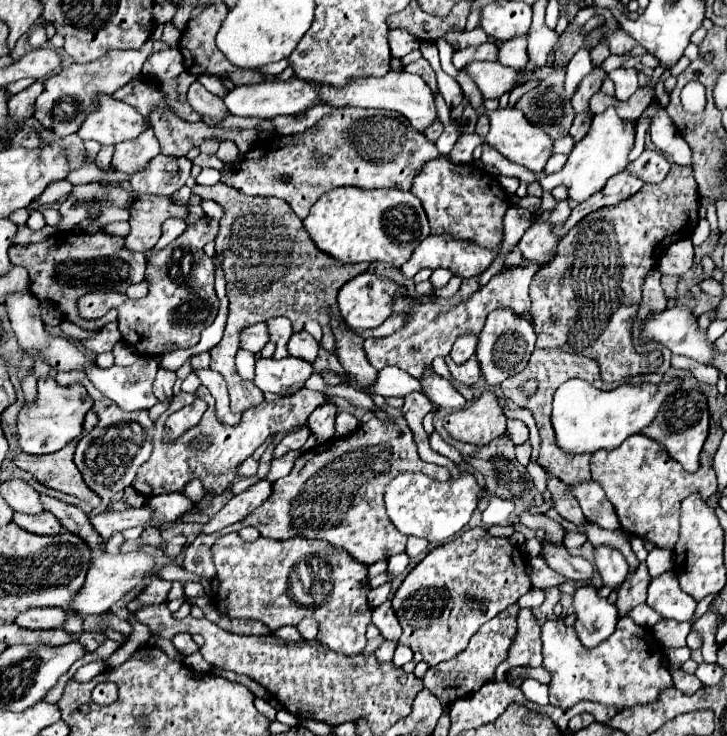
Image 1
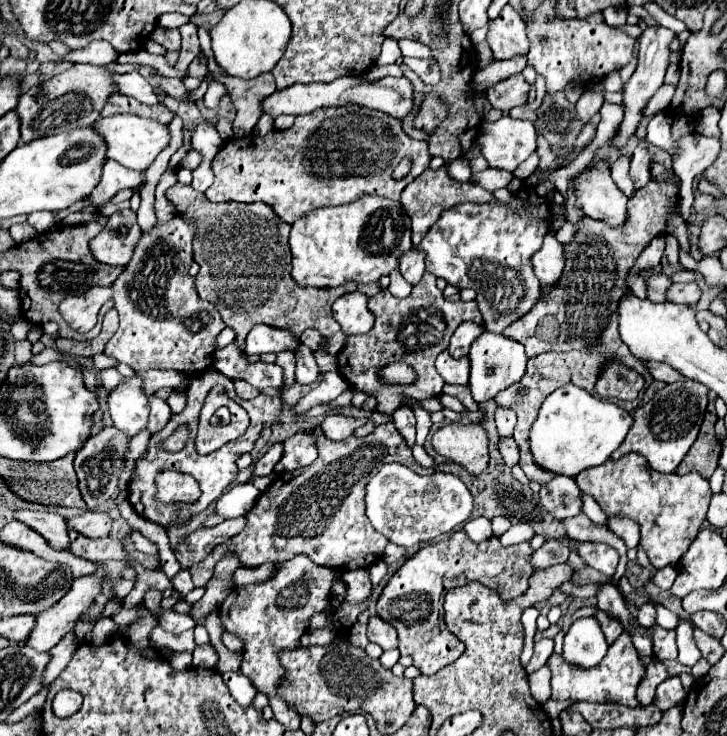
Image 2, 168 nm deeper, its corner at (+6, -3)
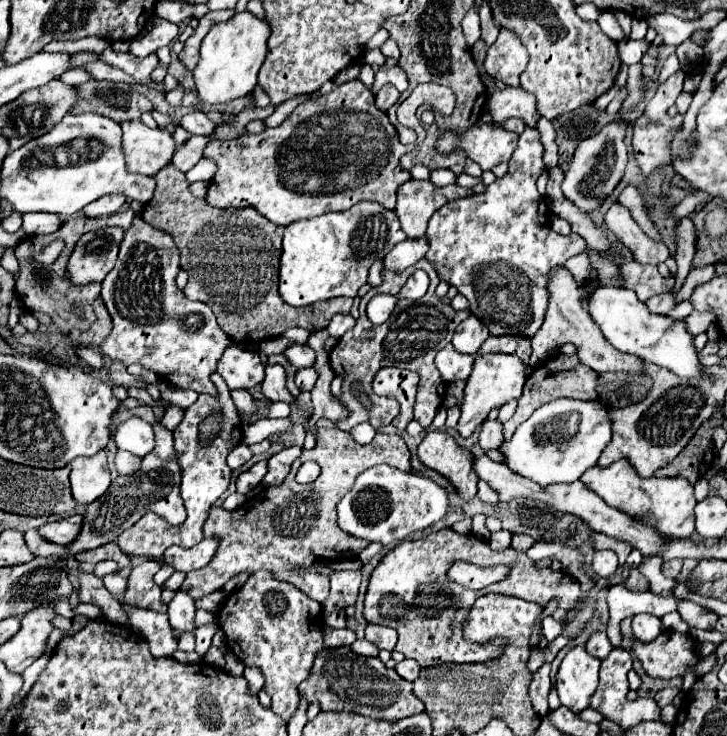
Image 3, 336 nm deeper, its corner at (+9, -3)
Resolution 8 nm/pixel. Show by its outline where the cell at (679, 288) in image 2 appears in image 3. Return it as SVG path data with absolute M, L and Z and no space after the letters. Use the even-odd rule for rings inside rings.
M661 293L661 295L657 295L657 297L651 297L647 303L645 303L647 307L649 307L649 311L653 311L653 313L663 313L663 315L667 315L673 307L675 307L675 293Z

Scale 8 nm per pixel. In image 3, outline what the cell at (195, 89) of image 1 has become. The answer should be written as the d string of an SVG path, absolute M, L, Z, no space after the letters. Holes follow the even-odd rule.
M107 47L103 53L101 53L101 59L109 65L115 65L119 69L123 69L125 73L129 73L135 81L139 83L147 83L151 79L151 73L155 71L155 67L159 65L159 57L157 53L151 53L149 57L145 59L139 59L131 53L115 53L111 47Z

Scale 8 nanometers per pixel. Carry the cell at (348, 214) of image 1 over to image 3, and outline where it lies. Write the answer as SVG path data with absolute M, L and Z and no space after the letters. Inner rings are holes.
M361 201L347 211L299 219L287 225L283 233L279 293L285 303L295 307L341 295L355 297L357 289L367 283L371 265L405 239L395 211L373 201Z

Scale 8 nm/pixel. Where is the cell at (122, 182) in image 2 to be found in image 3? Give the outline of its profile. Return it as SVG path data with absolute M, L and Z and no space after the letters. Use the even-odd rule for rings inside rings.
M103 195L103 199L95 199L93 203L89 203L89 207L85 207L83 213L87 217L105 217L117 213L123 203L125 203L123 195Z

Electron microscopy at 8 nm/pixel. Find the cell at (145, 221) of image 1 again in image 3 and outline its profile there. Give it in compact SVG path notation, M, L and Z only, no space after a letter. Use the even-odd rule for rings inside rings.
M103 227L85 233L77 241L75 251L69 259L69 279L73 279L75 285L103 281L117 261L123 237L125 229L121 227Z

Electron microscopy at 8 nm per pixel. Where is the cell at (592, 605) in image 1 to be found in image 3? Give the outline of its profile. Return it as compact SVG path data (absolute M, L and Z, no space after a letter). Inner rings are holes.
M585 645L573 647L561 661L557 671L557 693L565 707L573 713L589 707L589 697L597 687L601 661L585 651Z

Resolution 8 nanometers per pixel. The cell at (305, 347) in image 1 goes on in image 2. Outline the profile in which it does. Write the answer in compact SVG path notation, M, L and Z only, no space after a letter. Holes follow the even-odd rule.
M300 345L300 351L296 351L296 381L300 385L312 385L320 375L318 363L314 359L314 353L308 351L308 347Z

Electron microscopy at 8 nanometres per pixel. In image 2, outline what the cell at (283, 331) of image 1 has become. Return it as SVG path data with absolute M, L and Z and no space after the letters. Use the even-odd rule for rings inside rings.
M284 351L284 355L278 355L278 359L276 359L276 365L280 365L284 371L284 387L292 387L296 383L294 363L296 363L296 359L294 359L294 355L288 355L288 351Z

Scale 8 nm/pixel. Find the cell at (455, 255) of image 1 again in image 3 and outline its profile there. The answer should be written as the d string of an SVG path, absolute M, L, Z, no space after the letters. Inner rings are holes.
M527 127L521 133L519 145L509 161L509 171L505 177L497 179L487 187L485 193L481 195L471 195L463 199L449 201L443 205L439 211L433 213L429 219L427 227L427 241L429 241L429 251L427 251L427 261L435 267L439 273L441 281L447 281L449 285L455 285L459 293L463 293L469 299L469 309L471 313L481 319L481 323L487 325L491 335L525 335L533 337L535 331L543 323L543 315L547 309L547 271L551 271L557 265L565 265L565 261L587 249L585 239L579 235L557 235L551 229L551 211L547 215L547 199L539 195L537 191L537 177L545 169L543 163L543 153L545 147L541 143L541 135L535 127Z

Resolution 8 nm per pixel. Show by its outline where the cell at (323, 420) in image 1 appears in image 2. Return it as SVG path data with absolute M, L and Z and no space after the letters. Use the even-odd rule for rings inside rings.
M302 431L284 441L282 459L276 463L274 471L276 473L294 471L298 467L310 465L314 459L316 459L316 447L312 443L312 431Z

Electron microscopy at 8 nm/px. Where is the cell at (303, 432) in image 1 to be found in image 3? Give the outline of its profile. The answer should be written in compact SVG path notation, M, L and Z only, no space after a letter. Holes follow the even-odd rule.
M267 459L257 461L251 469L243 471L243 473L237 477L237 491L239 491L239 493L247 493L247 491L251 491L253 487L257 487L257 485L261 483L261 479L265 477L265 471L267 471Z

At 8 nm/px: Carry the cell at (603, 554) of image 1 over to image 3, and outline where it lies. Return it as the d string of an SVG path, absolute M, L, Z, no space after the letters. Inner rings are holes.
M595 551L591 567L599 577L611 577L617 569L617 555L613 551Z

